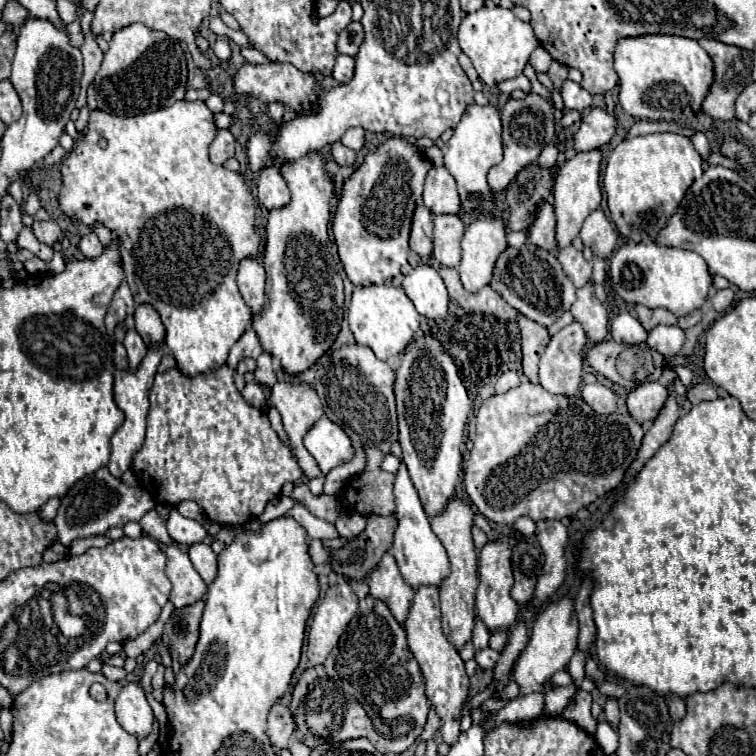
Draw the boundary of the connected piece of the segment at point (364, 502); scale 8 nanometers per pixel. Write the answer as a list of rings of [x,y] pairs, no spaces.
[[[370,447],[366,449],[366,457],[368,457],[366,469],[346,487],[348,507],[364,517],[392,515],[396,509],[396,497],[394,497],[396,477],[380,469],[380,463],[384,459],[382,451]]]

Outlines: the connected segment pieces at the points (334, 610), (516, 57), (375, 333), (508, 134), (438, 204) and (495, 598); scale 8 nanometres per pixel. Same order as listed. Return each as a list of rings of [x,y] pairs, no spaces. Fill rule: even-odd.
[[[348,583],[332,585],[318,605],[308,631],[308,661],[322,665],[358,611],[358,597]]]
[[[482,7],[476,13],[468,13],[460,23],[458,41],[462,51],[474,63],[480,79],[488,87],[494,87],[498,81],[514,79],[516,75],[520,75],[532,51],[538,47],[538,39],[534,37],[530,23],[520,21],[510,9],[504,7]]]
[[[370,285],[370,287],[354,289],[348,323],[350,323],[350,331],[356,337],[356,343],[370,347],[378,359],[386,361],[388,357],[400,355],[406,349],[406,345],[414,339],[416,331],[420,329],[420,315],[414,303],[400,287]]]
[[[528,93],[524,99],[510,99],[500,111],[500,115],[502,115],[502,129],[504,129],[502,131],[504,159],[498,165],[494,165],[488,173],[488,183],[494,193],[502,191],[516,177],[516,171],[520,171],[520,167],[526,167],[528,163],[536,161],[540,151],[556,139],[554,105],[546,97]]]
[[[432,167],[424,187],[424,207],[434,215],[450,215],[460,211],[456,181],[446,167]]]
[[[512,537],[508,539],[496,539],[490,541],[482,547],[480,551],[480,563],[478,563],[478,573],[480,573],[480,585],[476,589],[476,615],[480,621],[486,625],[486,629],[492,631],[506,631],[518,617],[518,603],[510,597],[512,589],[512,567],[510,567],[510,555],[512,555],[512,543],[516,543]]]

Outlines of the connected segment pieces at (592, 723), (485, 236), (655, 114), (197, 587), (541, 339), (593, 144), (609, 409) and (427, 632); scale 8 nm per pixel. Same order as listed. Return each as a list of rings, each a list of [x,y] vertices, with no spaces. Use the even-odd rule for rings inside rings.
[[[578,691],[576,693],[576,707],[566,707],[564,713],[560,713],[560,717],[564,719],[572,719],[578,727],[582,727],[588,733],[596,731],[596,719],[590,713],[590,705],[592,705],[592,697],[586,691]]]
[[[500,217],[476,219],[466,227],[462,239],[462,261],[458,267],[466,291],[476,295],[492,281],[494,263],[506,247],[506,227]]]
[[[678,35],[622,37],[614,51],[618,73],[618,99],[626,115],[650,121],[692,123],[700,113],[700,103],[712,83],[712,59],[698,41]]]
[[[176,543],[166,547],[166,575],[172,583],[172,597],[170,601],[176,605],[176,609],[188,607],[196,601],[200,601],[206,593],[206,583],[194,569],[190,557],[180,551]]]
[[[516,315],[518,327],[520,327],[520,335],[522,335],[522,367],[524,367],[524,375],[528,379],[532,379],[532,383],[538,381],[538,359],[546,349],[546,343],[550,339],[548,331],[530,321],[524,315]]]
[[[592,107],[584,113],[578,133],[574,135],[574,149],[576,151],[592,151],[602,149],[610,143],[612,135],[616,133],[616,119],[608,115],[604,109]]]
[[[594,383],[594,385],[584,385],[582,387],[582,399],[596,411],[596,413],[604,413],[610,415],[616,411],[616,393],[602,385],[602,383]]]
[[[420,587],[412,599],[412,607],[410,607],[410,615],[408,621],[404,623],[406,635],[408,635],[408,645],[410,651],[414,655],[414,659],[420,665],[422,677],[426,681],[426,697],[428,703],[432,705],[432,709],[438,713],[442,725],[438,729],[438,737],[448,743],[454,745],[458,735],[460,735],[460,713],[468,701],[468,675],[464,671],[464,661],[460,659],[458,651],[448,643],[448,639],[442,633],[440,627],[440,601],[438,601],[438,589],[436,587]]]

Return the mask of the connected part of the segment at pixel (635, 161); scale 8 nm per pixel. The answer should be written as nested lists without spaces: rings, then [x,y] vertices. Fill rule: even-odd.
[[[652,133],[622,139],[612,151],[604,173],[608,209],[622,237],[634,243],[654,241],[658,231],[664,229],[676,213],[695,177],[702,176],[702,164],[692,141],[676,133]]]

